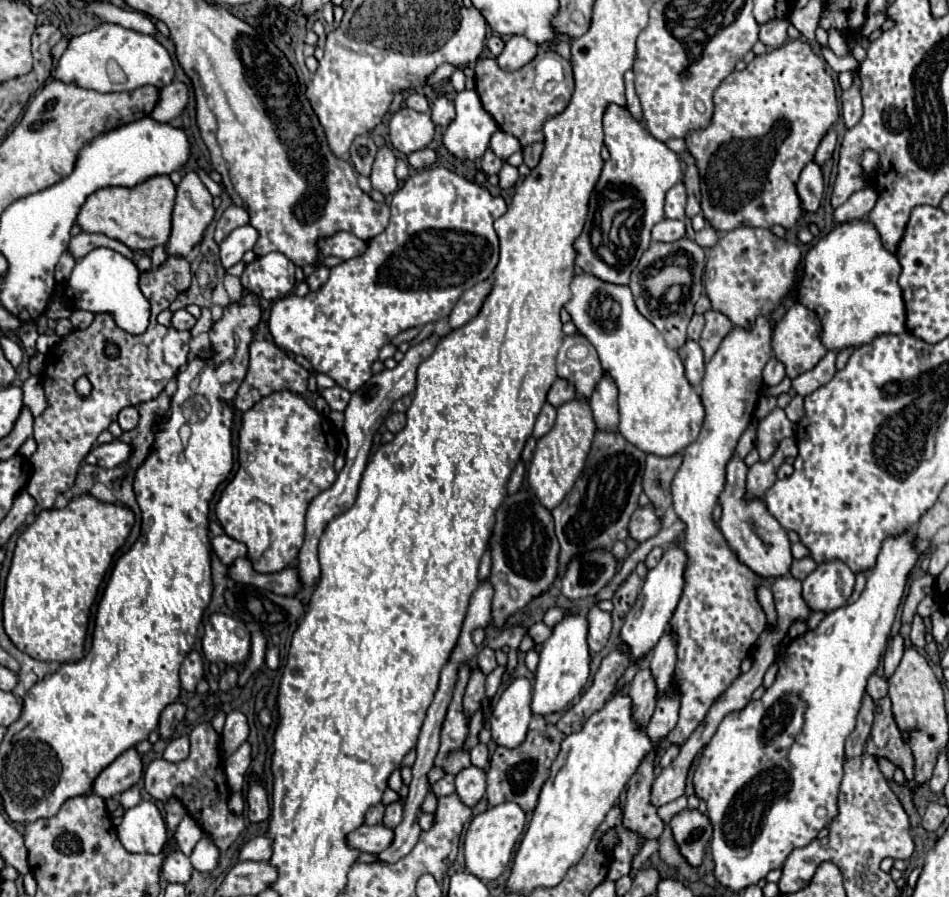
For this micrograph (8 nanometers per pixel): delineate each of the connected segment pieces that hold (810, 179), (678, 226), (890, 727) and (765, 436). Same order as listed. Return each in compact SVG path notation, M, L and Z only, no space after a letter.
M814 161L804 167L796 189L798 189L798 195L800 195L802 205L804 205L806 211L812 213L820 207L822 193L824 193L824 179L822 179L820 167Z
M662 219L652 229L652 239L654 241L678 241L680 237L684 237L684 223L682 221Z
M882 697L878 699L874 709L874 725L872 725L872 733L866 745L866 753L870 755L880 755L890 759L894 765L900 765L904 769L906 781L910 789L916 789L916 783L912 779L912 751L908 749L908 745L904 745L900 731L896 727L896 723L892 721L892 711L890 711L890 699Z
M778 407L768 417L764 417L758 423L758 437L756 437L756 451L760 453L760 461L768 461L782 439L794 437L794 429L796 425Z

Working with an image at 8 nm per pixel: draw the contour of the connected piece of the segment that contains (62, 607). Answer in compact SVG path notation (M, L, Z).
M80 495L64 509L42 511L36 521L20 535L4 589L4 629L10 641L22 653L48 663L68 663L80 661L84 657L90 607L98 595L98 587L114 559L114 553L128 539L132 525L134 513L128 507L108 505L94 499L92 495Z

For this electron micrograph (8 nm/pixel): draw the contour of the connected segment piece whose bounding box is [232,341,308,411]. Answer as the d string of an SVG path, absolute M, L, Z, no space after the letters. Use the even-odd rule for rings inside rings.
M252 341L250 343L250 365L246 371L246 377L232 401L234 411L248 411L256 401L266 397L274 391L292 391L292 393L306 393L308 391L308 371L298 365L294 359L290 359L286 353L282 353L274 343L270 341Z

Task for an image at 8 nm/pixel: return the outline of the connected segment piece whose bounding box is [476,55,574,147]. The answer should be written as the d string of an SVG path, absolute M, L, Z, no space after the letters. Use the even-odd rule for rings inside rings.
M558 55L558 61L564 65L564 81L552 93L540 93L534 87L534 65L536 65L536 61L538 61L538 57L518 71L502 71L498 67L496 59L480 59L476 63L476 91L480 93L484 109L494 117L498 127L504 133L514 135L522 147L532 145L536 141L544 141L544 135L542 135L544 121L562 113L568 107L572 91L574 91L572 67L568 61L564 61Z

